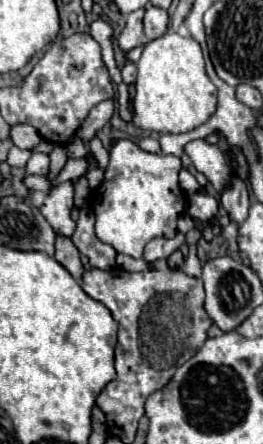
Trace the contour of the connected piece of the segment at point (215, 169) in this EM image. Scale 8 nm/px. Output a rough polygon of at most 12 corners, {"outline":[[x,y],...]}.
{"outline":[[204,140],[184,146],[196,170],[218,192],[230,178],[222,150]]}

